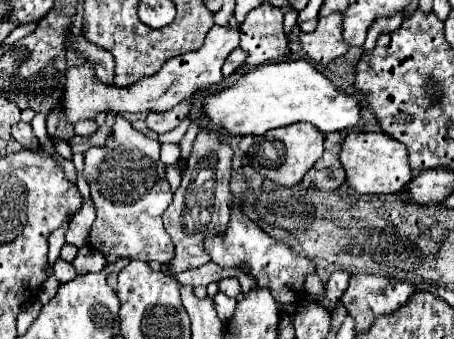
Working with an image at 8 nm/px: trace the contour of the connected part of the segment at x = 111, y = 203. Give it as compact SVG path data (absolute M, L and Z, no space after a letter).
M117 116L113 136L103 148L85 152L85 178L91 188L91 200L97 218L89 232L89 246L99 250L107 264L121 258L165 264L173 258L173 242L163 228L163 212L173 200L165 178L165 166L159 160L159 142L149 140L125 118Z

